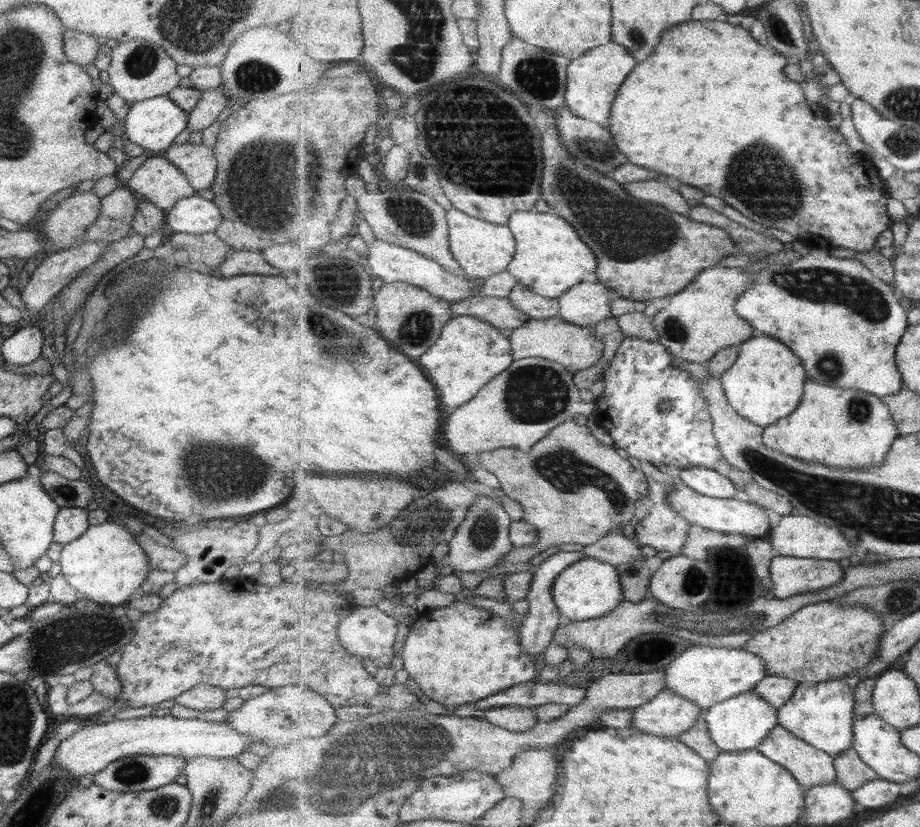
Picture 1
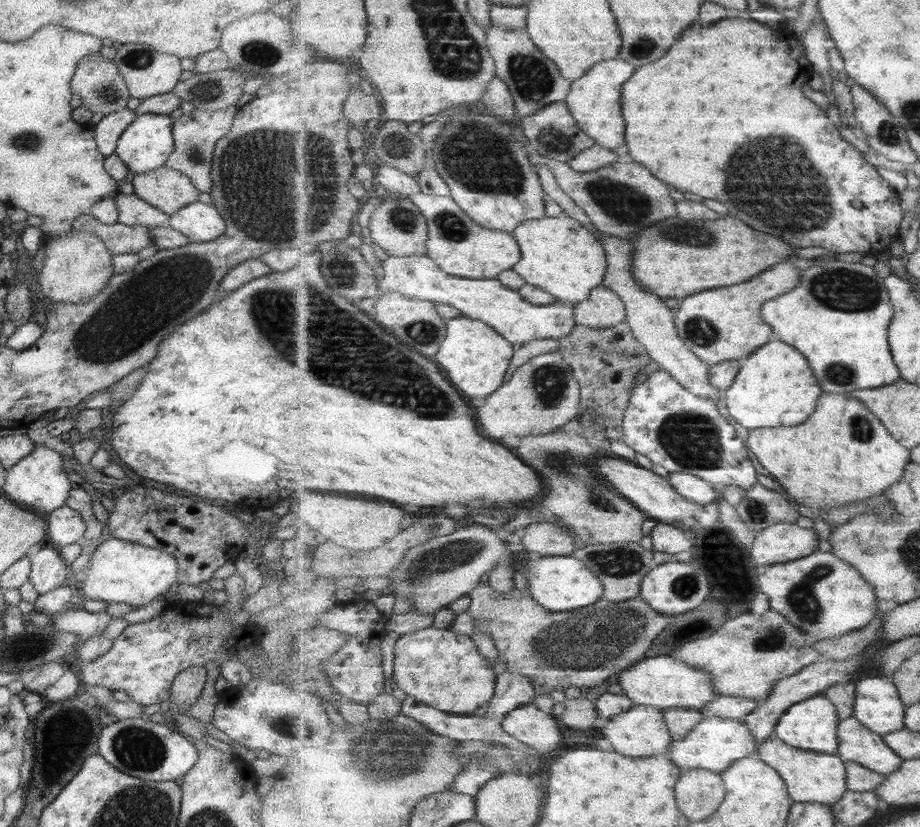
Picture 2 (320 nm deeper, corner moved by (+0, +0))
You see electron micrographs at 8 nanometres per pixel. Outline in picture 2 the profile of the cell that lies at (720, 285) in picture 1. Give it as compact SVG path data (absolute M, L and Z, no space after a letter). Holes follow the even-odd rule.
M785 261L737 286L688 296L675 312L679 336L703 362L711 366L727 360L743 361L776 337L774 328L763 318L763 305L791 292L799 282L802 282L801 270Z

